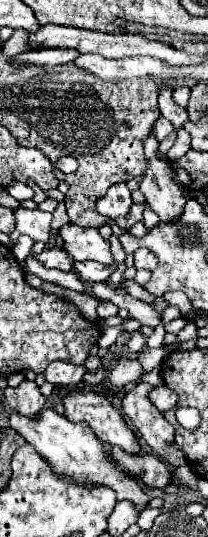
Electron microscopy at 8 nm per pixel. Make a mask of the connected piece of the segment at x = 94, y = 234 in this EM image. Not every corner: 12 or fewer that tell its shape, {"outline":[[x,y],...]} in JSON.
{"outline":[[65,224],[59,232],[75,260],[115,264],[97,228]]}

